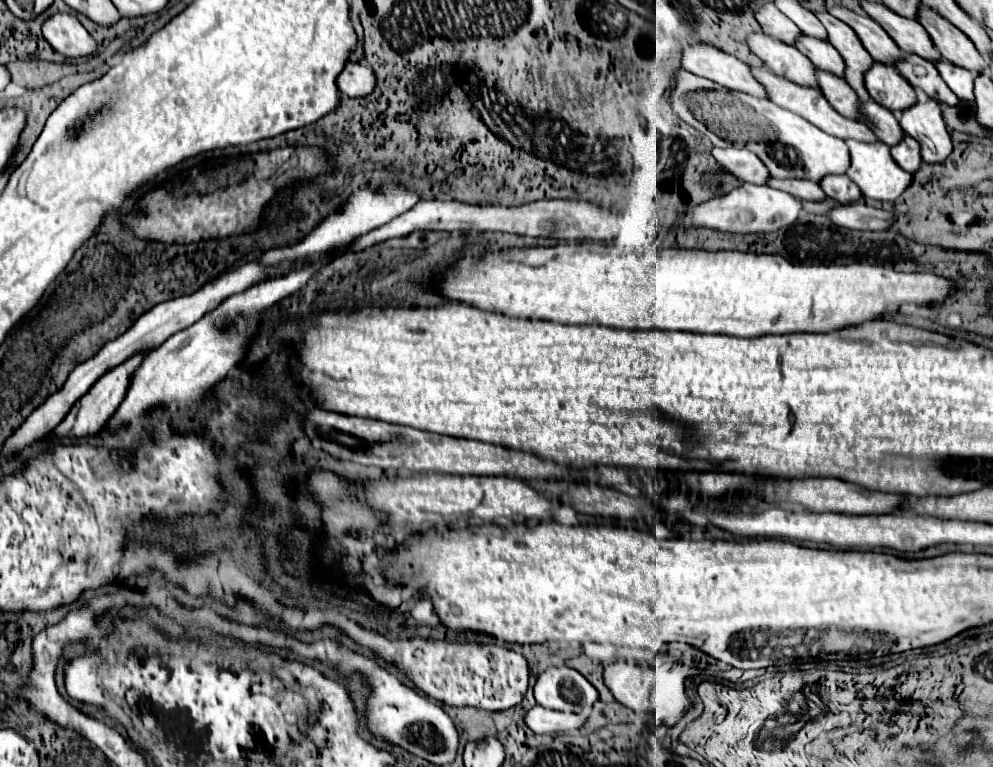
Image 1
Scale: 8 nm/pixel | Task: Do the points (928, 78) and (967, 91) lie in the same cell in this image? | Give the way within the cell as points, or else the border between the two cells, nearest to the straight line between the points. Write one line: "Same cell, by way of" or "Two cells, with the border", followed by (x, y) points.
Two cells, with the border (934, 63), (936, 71), (939, 71), (941, 78), (943, 78), (944, 80), (944, 83), (947, 84), (947, 86), (960, 98), (960, 101)

